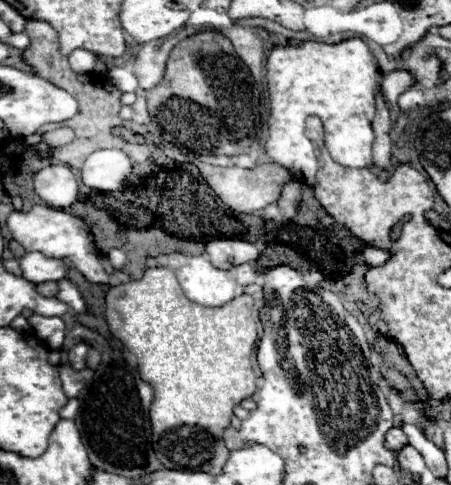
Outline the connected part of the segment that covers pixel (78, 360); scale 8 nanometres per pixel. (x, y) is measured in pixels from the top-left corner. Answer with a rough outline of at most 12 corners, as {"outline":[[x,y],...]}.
{"outline":[[76,344],[68,350],[74,370],[84,370],[88,346]]}

